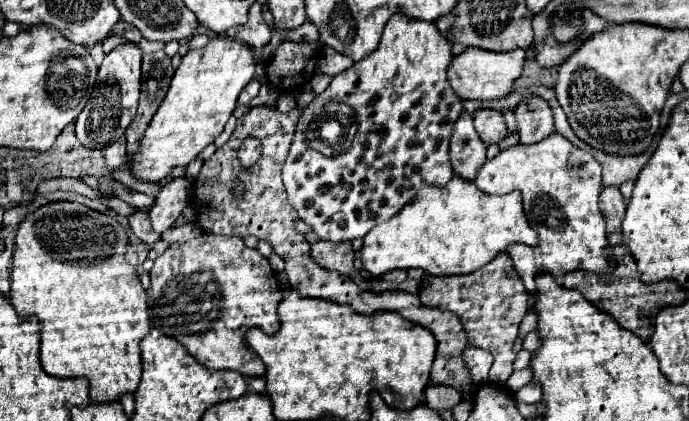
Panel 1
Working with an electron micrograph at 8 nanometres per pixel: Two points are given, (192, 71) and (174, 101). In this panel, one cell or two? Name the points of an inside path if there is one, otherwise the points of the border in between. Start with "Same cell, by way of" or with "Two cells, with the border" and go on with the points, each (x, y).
Same cell, by way of (176, 103)

